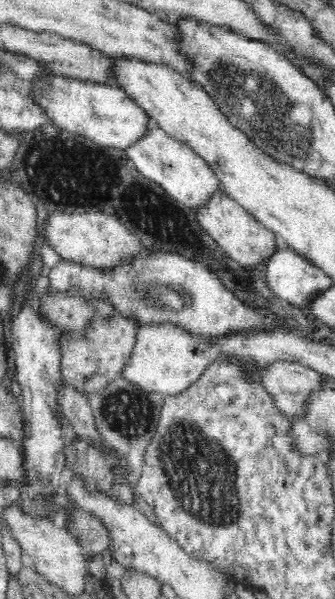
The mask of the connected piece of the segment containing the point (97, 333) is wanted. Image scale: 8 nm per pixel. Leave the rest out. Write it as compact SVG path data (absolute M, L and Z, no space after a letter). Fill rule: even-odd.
M116 312L107 319L98 319L87 328L87 340L66 340L60 344L61 371L66 383L80 393L95 393L105 388L113 380L123 376L127 362L131 360L131 352L135 348L135 340L141 322L135 317L128 317Z

